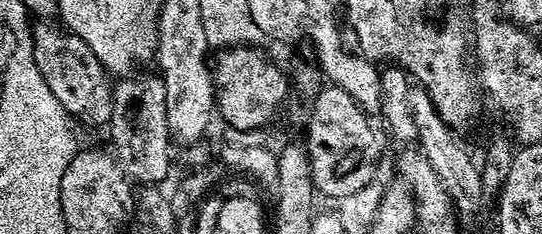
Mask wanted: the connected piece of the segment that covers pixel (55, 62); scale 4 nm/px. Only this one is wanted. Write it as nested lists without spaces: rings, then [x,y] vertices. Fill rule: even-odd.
[[[41,21],[32,28],[35,65],[39,65],[39,73],[43,73],[43,81],[47,81],[47,89],[55,93],[55,101],[59,101],[66,115],[74,120],[82,119],[85,123],[108,124],[112,117],[113,87],[105,67],[77,35],[60,26],[57,26],[58,28],[49,26],[53,25]]]

